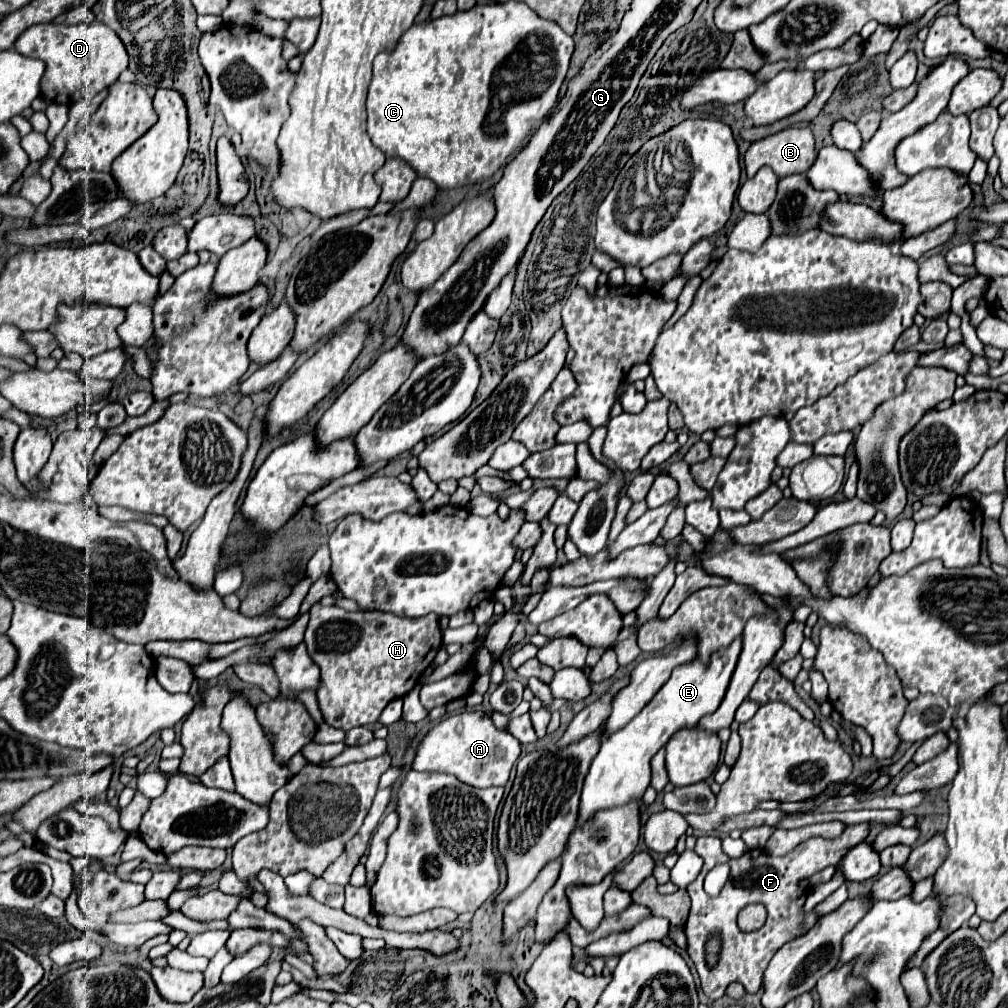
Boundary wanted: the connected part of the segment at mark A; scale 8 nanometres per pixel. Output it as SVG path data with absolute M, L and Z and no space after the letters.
M466 711L452 715L434 725L418 745L412 761L414 771L446 771L456 775L462 783L472 787L504 787L512 765L520 757L520 743L510 735L494 727L492 719L480 711Z

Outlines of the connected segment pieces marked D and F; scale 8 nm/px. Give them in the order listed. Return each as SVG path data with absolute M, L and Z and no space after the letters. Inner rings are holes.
M98 21L90 25L32 25L16 39L14 51L46 63L44 79L40 81L40 93L46 101L62 105L72 105L74 99L78 101L96 97L102 89L108 89L128 67L128 55L122 41L110 27Z
M870 822L858 823L855 826L848 825L840 837L836 837L836 839L812 837L812 839L800 843L794 851L790 851L784 857L770 857L762 849L754 849L754 851L746 851L740 859L728 859L722 853L718 837L712 837L712 835L698 837L694 851L704 859L704 867L702 867L700 875L696 877L696 881L692 881L686 887L686 891L692 899L692 909L684 923L684 935L686 935L686 951L696 965L696 971L702 981L702 991L706 993L706 997L720 999L724 995L726 987L734 981L742 983L746 993L756 993L762 987L762 973L768 967L772 955L784 943L808 933L808 929L812 925L816 925L816 919L820 919L820 915L804 911L806 891L798 887L798 881L808 879L810 875L822 871L824 867L836 865L848 851L866 840L869 831ZM720 863L730 865L730 879L716 897L710 897L702 889L702 883L704 883L706 873L714 865L720 865ZM748 903L762 903L768 911L768 919L766 919L764 927L760 927L760 931L742 933L736 925L736 917L738 917L738 911L742 907L746 907ZM710 931L720 931L722 941L724 941L720 961L714 969L708 969L706 961L704 961L704 943L706 943Z

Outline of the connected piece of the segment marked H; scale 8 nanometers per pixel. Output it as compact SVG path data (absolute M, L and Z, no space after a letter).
M314 603L310 607L310 621L306 627L304 643L310 657L320 667L320 687L316 689L318 707L324 717L324 723L348 731L360 725L374 725L384 711L384 707L398 697L404 697L420 681L422 673L432 665L438 649L442 647L442 629L438 625L438 615L424 617L396 617L384 611L358 611L350 613L336 605L324 607Z

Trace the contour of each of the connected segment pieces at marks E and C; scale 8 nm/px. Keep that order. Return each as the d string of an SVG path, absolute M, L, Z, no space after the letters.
M736 637L730 647L716 651L710 657L708 665L700 659L694 659L684 667L676 667L676 671L672 671L672 677L654 695L654 699L626 727L618 729L606 741L602 741L602 747L594 757L590 773L584 781L578 825L586 823L600 809L618 807L628 803L630 799L642 799L650 783L650 759L668 743L668 739L678 729L694 727L700 717L710 715L718 709L726 695L740 651L742 637Z
M490 3L490 5L476 5L468 11L458 11L454 15L446 15L440 19L424 21L412 25L396 43L392 51L382 51L374 59L374 75L368 87L368 135L372 143L386 155L386 157L400 157L414 167L418 177L432 179L438 189L456 189L462 185L474 185L486 181L490 175L498 171L498 167L522 147L522 141L530 135L530 131L540 125L554 109L558 101L560 85L566 77L568 63L574 51L574 41L566 35L556 23L538 17L526 3Z

